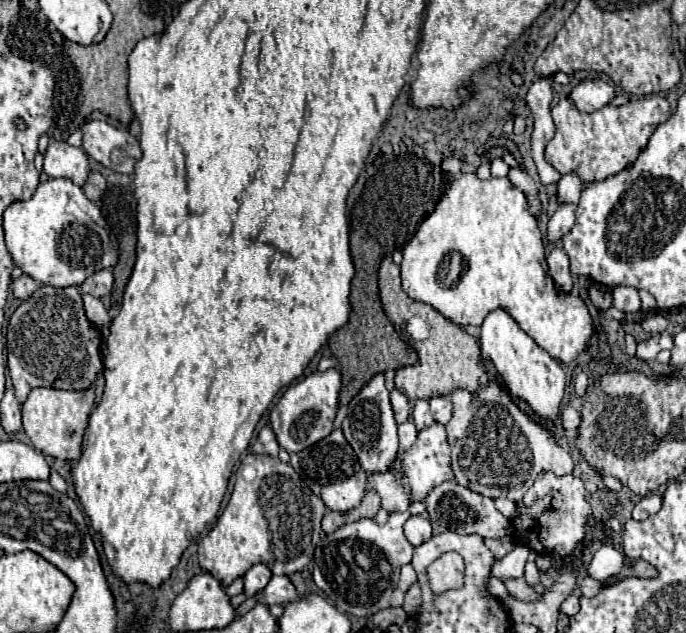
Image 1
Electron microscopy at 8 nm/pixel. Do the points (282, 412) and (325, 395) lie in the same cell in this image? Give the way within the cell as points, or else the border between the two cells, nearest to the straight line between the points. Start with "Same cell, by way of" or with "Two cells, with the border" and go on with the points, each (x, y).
Same cell, by way of (305, 404)

